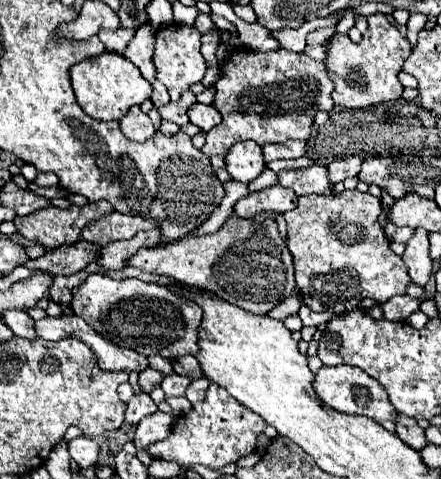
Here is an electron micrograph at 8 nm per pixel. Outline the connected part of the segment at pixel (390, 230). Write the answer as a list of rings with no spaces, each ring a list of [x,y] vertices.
[[[384,205],[386,207],[386,227],[384,227],[384,233],[388,235],[390,241],[398,241],[398,243],[406,243],[412,235],[412,227],[400,227],[400,225],[394,225],[390,219],[388,219],[388,211],[390,211],[390,205]]]

